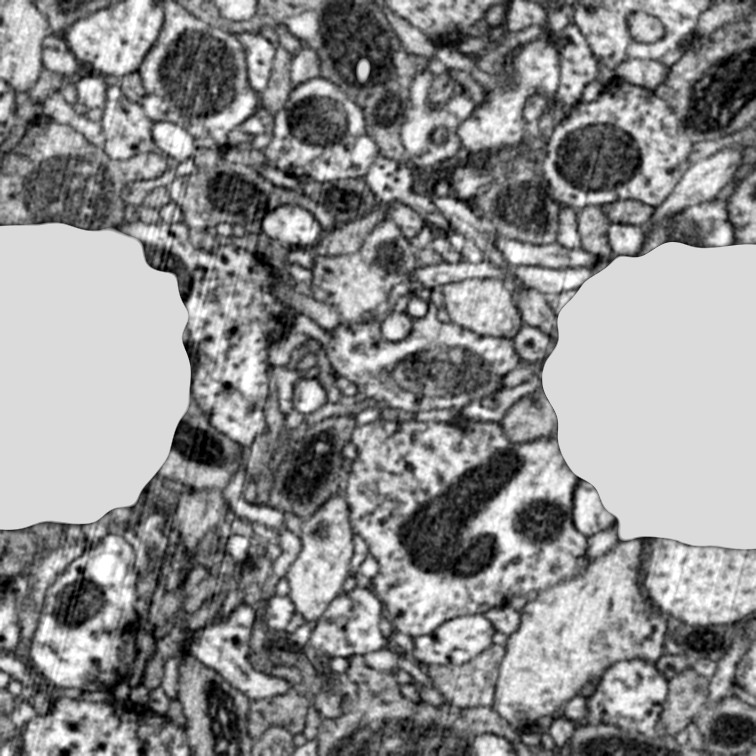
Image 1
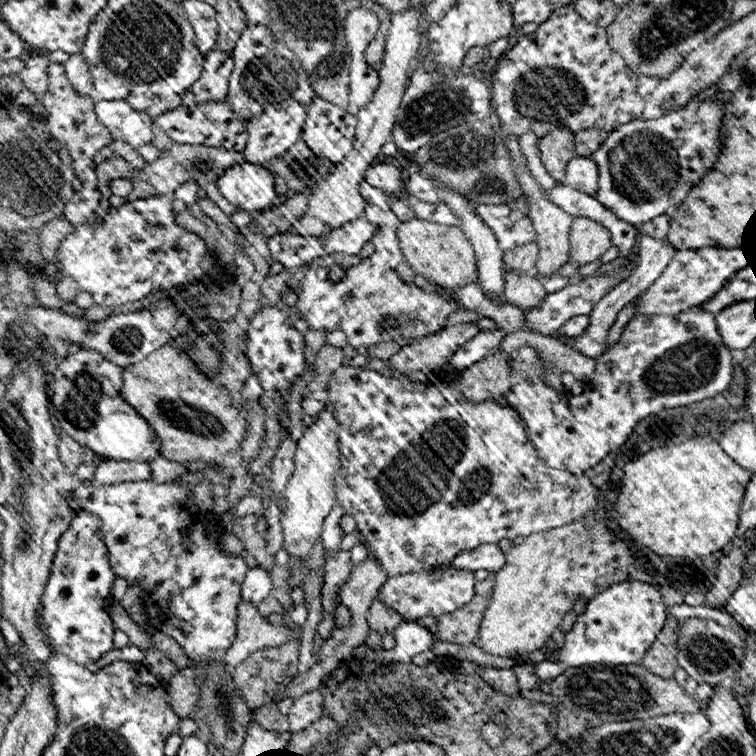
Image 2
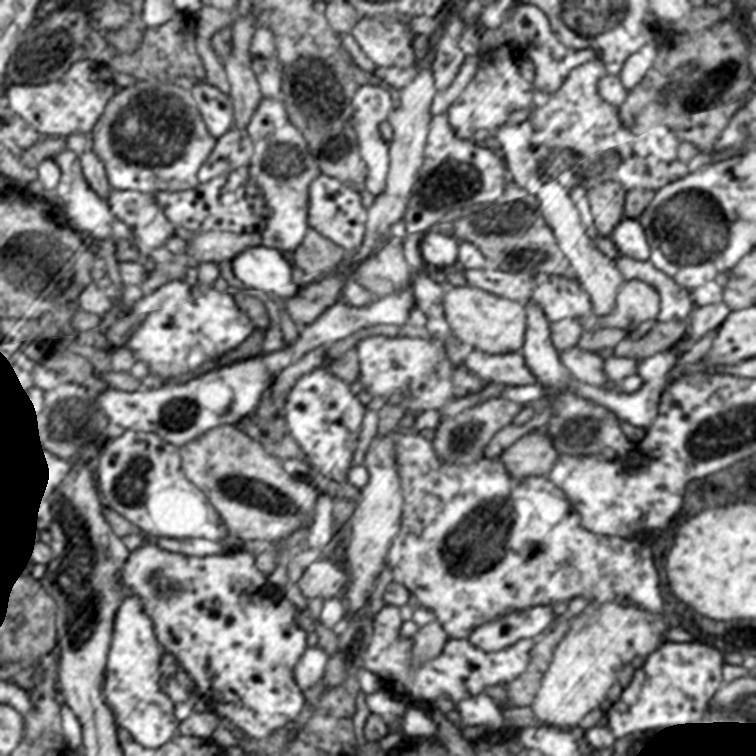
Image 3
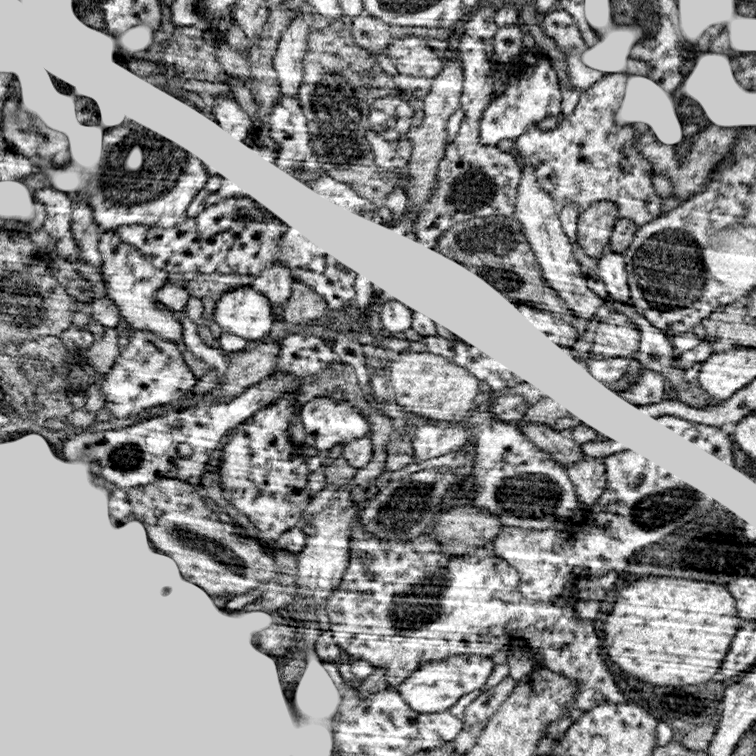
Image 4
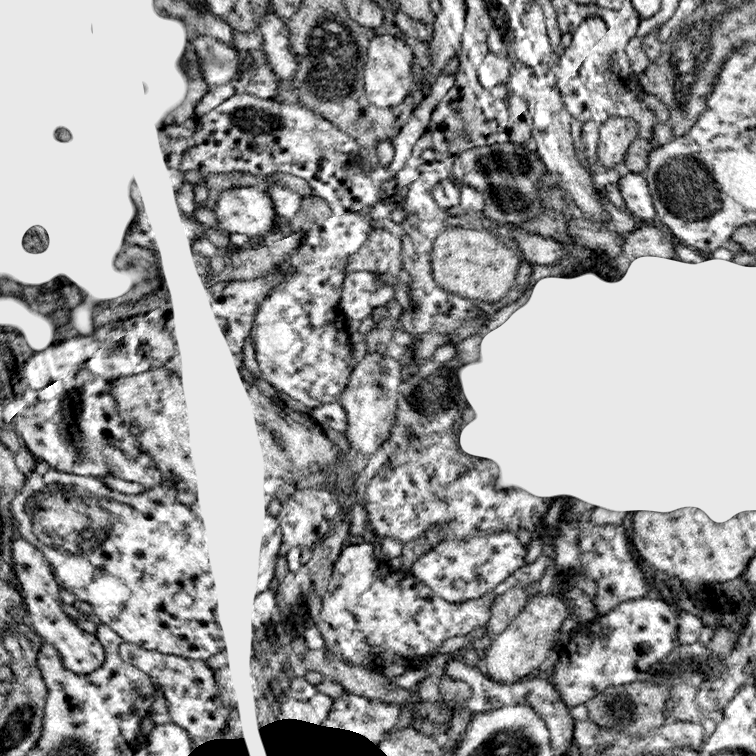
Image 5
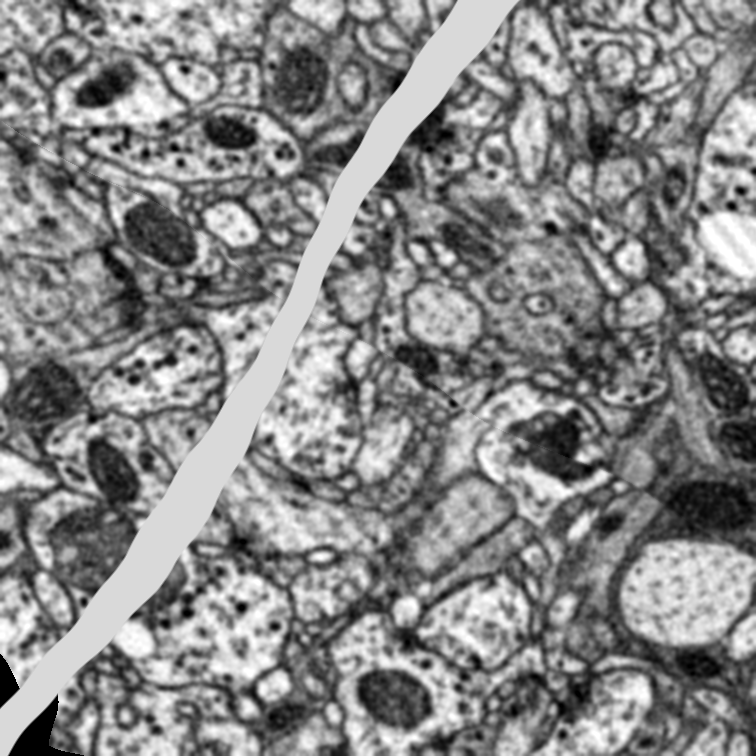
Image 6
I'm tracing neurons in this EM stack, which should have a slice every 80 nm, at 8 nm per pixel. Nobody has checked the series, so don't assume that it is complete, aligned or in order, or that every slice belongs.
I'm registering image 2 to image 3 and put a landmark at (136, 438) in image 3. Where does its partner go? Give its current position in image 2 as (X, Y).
(85, 361)

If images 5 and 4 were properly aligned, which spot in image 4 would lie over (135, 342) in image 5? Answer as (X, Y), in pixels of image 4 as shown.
(143, 457)

